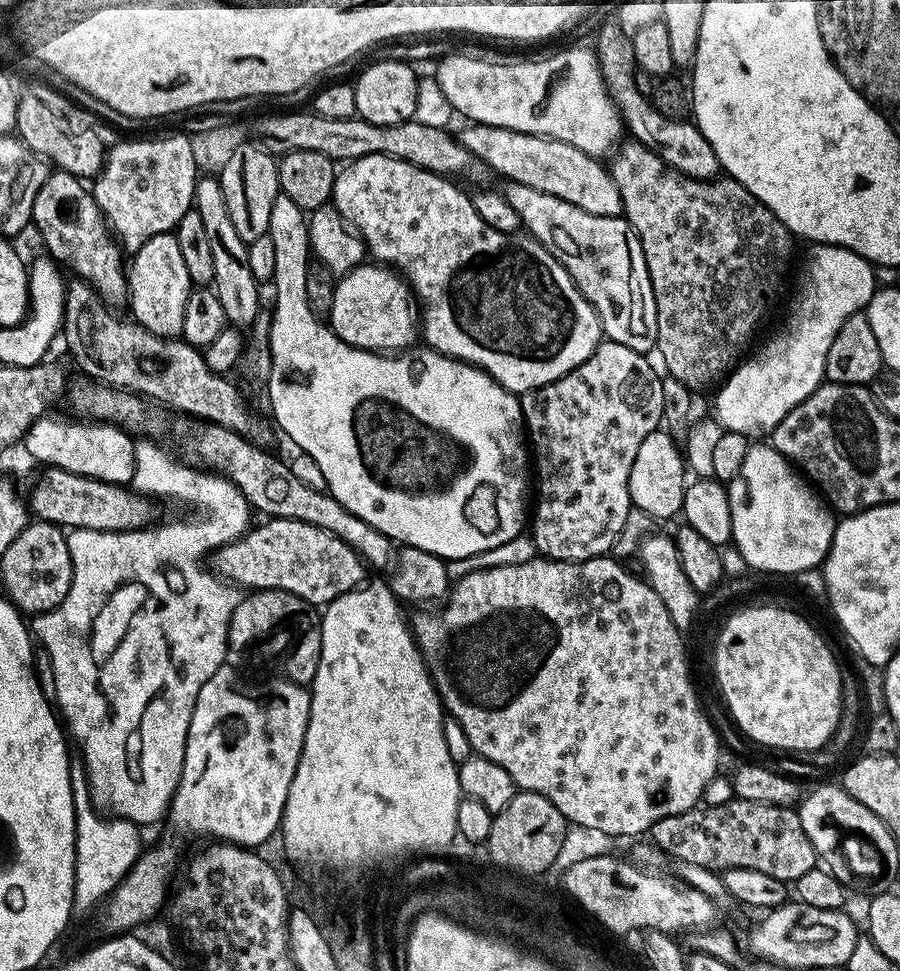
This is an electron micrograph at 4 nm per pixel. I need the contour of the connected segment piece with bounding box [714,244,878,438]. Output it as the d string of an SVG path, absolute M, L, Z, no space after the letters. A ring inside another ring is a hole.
M812 244L809 249L808 281L801 286L800 297L797 298L784 329L777 336L770 337L757 350L753 360L745 359L737 363L731 375L719 385L714 419L721 429L749 438L764 438L773 432L778 422L782 422L782 418L786 418L794 406L807 400L808 395L824 380L826 354L830 350L830 342L834 342L834 334L842 330L842 322L846 322L846 318L855 312L864 312L872 301L873 294L878 291L877 269L866 258L833 244Z

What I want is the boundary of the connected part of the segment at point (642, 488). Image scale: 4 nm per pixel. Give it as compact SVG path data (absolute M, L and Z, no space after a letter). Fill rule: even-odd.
M657 430L646 434L642 446L638 446L638 455L634 457L634 467L630 470L630 498L632 507L644 511L653 521L679 517L684 507L686 487L686 460L679 443L672 440L666 430Z

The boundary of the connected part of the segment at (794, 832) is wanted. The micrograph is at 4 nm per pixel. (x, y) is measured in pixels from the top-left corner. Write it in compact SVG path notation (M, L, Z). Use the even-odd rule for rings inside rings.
M732 800L724 805L697 806L689 812L658 818L650 829L651 843L673 861L690 862L722 874L731 868L762 870L770 878L795 882L806 870L817 867L818 857L806 830L802 830L799 811L762 802Z

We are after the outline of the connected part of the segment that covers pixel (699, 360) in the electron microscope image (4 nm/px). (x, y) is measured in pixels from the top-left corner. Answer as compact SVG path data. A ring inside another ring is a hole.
M633 139L621 143L611 160L610 171L624 207L622 215L642 242L654 290L655 351L664 359L667 375L685 387L697 390L719 385L741 359L740 351L763 322L768 303L779 290L780 279L792 260L794 237L761 200L736 180L695 180L684 176L666 167L658 154Z

